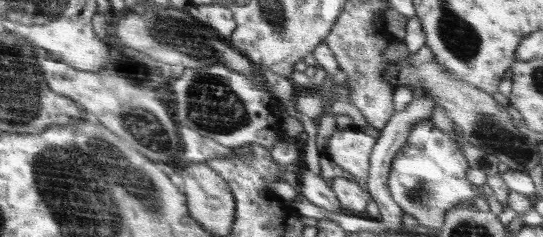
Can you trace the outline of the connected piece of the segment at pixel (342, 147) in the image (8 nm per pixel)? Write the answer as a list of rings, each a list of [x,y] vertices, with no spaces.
[[[358,128],[336,129],[328,138],[325,156],[347,171],[358,184],[364,185],[367,183],[370,157],[376,143],[378,139]]]

